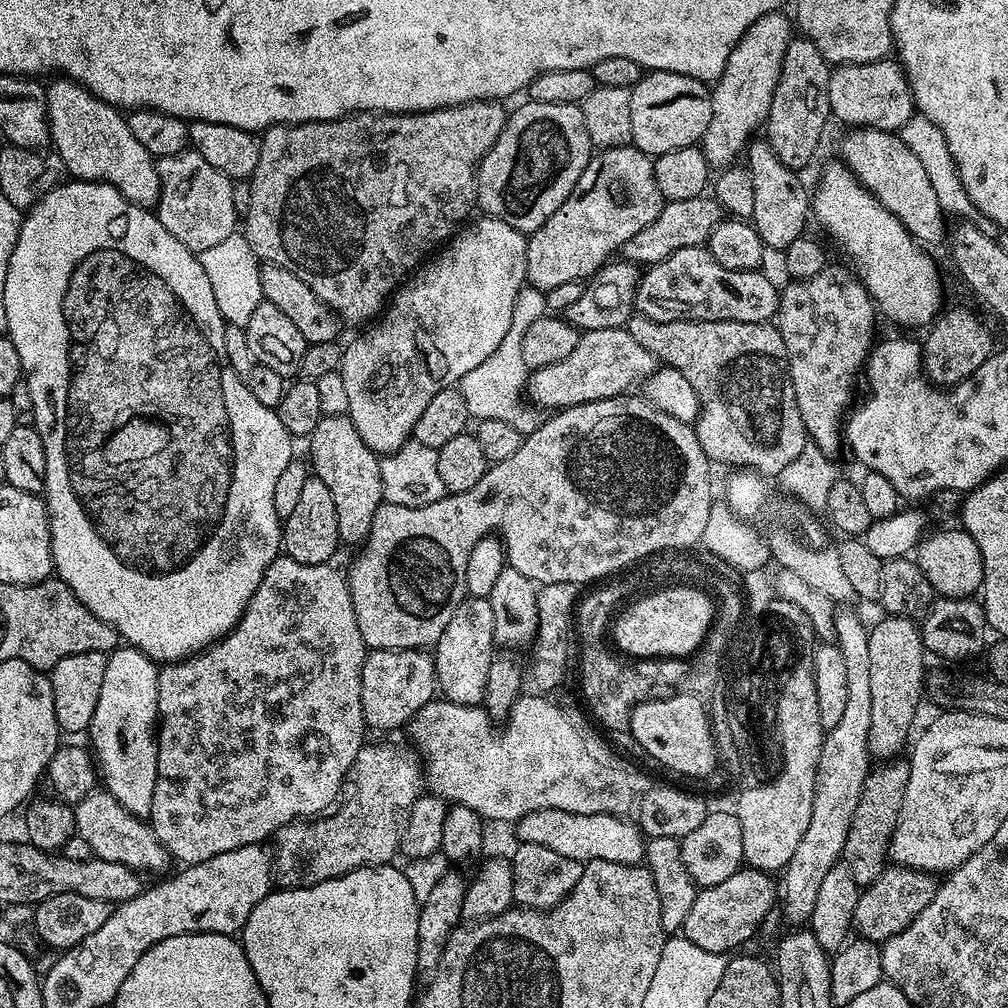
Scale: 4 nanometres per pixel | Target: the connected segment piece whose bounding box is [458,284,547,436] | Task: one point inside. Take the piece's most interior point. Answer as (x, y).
(493, 391)

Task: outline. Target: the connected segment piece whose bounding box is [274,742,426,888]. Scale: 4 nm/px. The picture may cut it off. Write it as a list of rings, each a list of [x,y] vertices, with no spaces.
[[[365,742],[346,777],[346,788],[352,791],[352,797],[327,814],[295,820],[277,830],[274,837],[274,880],[279,887],[309,888],[356,868],[395,861],[400,852],[400,835],[404,833],[408,811],[426,788],[421,761],[417,753],[408,748],[400,744]]]

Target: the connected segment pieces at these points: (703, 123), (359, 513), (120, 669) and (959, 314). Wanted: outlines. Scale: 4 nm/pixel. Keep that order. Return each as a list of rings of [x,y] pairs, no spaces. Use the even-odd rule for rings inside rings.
[[[653,72],[641,75],[640,80],[631,88],[630,126],[632,127],[632,144],[647,156],[657,157],[670,154],[670,150],[682,150],[699,145],[706,134],[706,126],[710,126],[712,113],[712,93],[709,85],[702,80],[695,80],[673,72]]]
[[[351,415],[325,416],[314,426],[307,441],[312,455],[310,468],[316,477],[326,482],[326,490],[334,497],[334,510],[338,510],[338,534],[345,545],[363,544],[372,525],[374,514],[385,503],[382,474],[379,473],[381,457],[368,449],[365,437],[356,429]]]
[[[131,646],[117,647],[116,651],[107,653],[107,658],[106,674],[102,678],[102,690],[98,693],[98,707],[94,710],[94,718],[91,726],[88,727],[86,736],[87,739],[92,739],[90,748],[94,753],[95,763],[98,765],[98,776],[102,781],[103,791],[109,792],[131,816],[148,818],[152,814],[152,799],[154,798],[154,786],[156,785],[156,775],[158,774],[158,750],[156,745],[158,743],[158,717],[160,715],[158,710],[158,674],[160,673],[160,668],[157,661],[150,659],[149,656],[142,654],[137,648]]]
[[[952,308],[947,312],[948,309],[927,329],[928,337],[922,340],[924,374],[937,386],[951,386],[970,378],[994,351],[991,330],[976,320],[970,309]]]

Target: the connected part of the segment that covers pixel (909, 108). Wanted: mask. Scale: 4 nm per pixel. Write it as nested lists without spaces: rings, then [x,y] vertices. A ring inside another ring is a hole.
[[[892,58],[862,62],[861,64],[841,64],[833,67],[830,71],[828,89],[830,90],[832,116],[840,119],[842,123],[848,124],[844,126],[849,129],[873,128],[883,132],[899,133],[900,128],[906,126],[906,122],[916,112],[916,104],[912,101],[912,91],[907,78],[904,77],[904,69]]]

